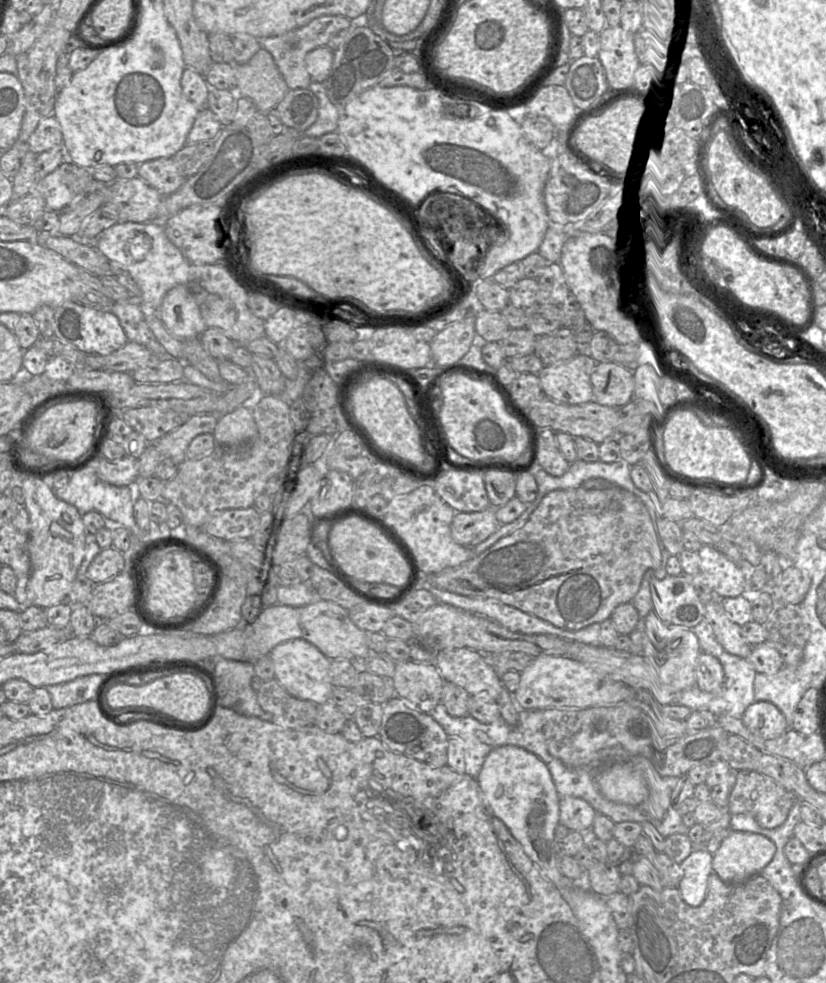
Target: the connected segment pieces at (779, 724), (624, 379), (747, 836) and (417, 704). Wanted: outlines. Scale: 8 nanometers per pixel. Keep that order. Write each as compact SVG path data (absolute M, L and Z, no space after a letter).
M753 702L743 713L742 723L754 734L764 739L775 739L789 728L780 710L772 703Z
M613 361L598 362L592 376L593 400L620 408L633 400L633 371Z
M731 831L713 854L712 867L727 883L743 883L758 875L773 859L775 843L749 831Z
M396 662L391 679L395 695L416 710L430 713L441 702L445 681L434 663Z

